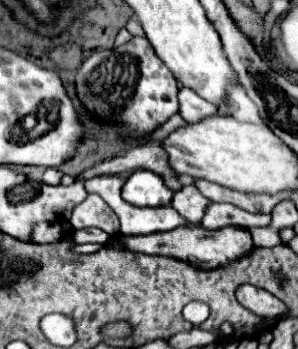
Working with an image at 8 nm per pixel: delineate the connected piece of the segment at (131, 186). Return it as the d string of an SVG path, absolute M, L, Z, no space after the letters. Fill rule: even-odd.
M148 170L134 172L122 186L122 200L140 208L158 208L170 204L172 190L168 190L158 174Z

